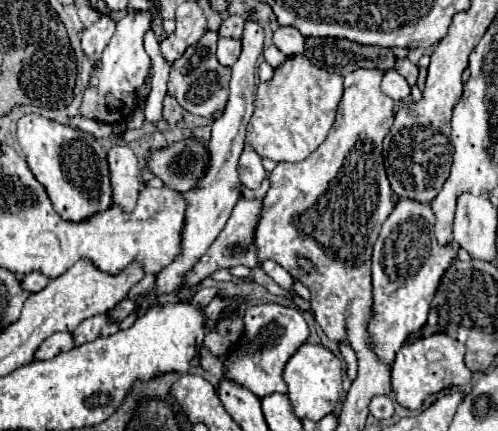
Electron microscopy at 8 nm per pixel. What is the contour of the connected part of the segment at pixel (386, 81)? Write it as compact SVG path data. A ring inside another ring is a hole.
M388 70L382 76L380 88L384 94L388 94L392 100L404 100L406 96L410 96L410 86L408 82L396 72L396 70Z

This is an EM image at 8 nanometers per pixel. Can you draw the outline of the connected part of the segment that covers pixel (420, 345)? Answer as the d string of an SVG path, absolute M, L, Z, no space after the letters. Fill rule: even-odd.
M444 332L418 338L412 344L404 344L392 364L392 390L396 394L396 402L408 410L418 410L430 394L436 394L450 386L468 384L472 372L464 364L464 352L464 344Z

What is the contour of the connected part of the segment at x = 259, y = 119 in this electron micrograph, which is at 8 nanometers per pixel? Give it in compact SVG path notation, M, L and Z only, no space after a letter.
M292 56L286 64L276 68L274 78L270 82L260 82L256 100L254 100L254 114L248 122L246 144L250 144L258 152L258 156L270 158L274 162L304 160L326 140L326 134L336 118L340 100L342 100L342 76L340 74L332 74L328 70L312 66L304 56Z

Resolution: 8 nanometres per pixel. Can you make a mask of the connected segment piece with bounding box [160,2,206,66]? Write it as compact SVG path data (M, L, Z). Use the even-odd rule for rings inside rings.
M184 2L176 10L176 30L160 42L160 54L172 66L184 50L206 32L206 18L196 2Z

